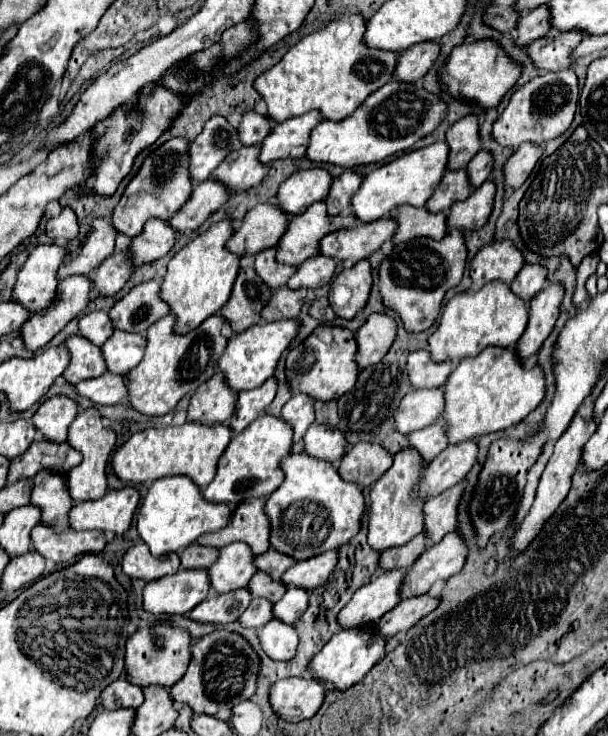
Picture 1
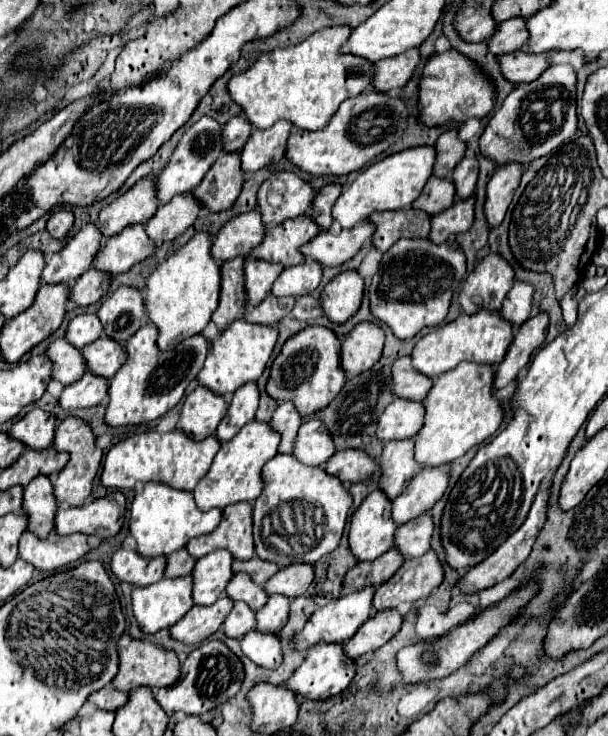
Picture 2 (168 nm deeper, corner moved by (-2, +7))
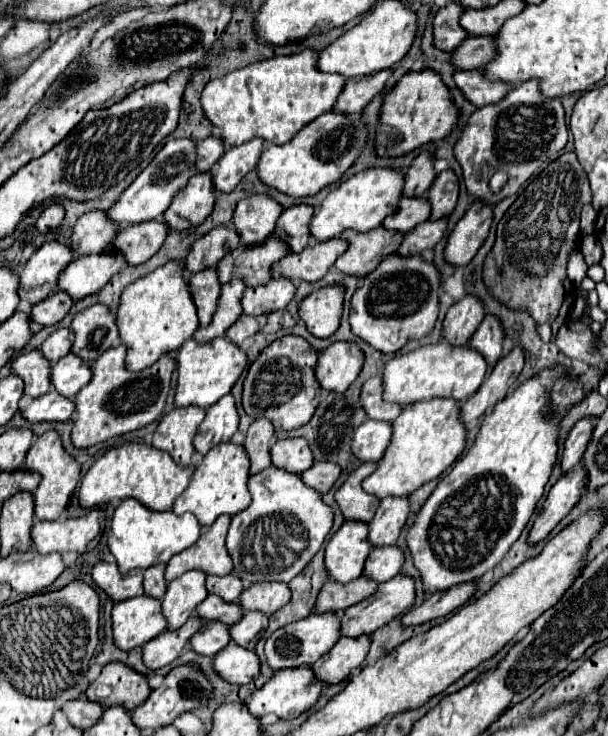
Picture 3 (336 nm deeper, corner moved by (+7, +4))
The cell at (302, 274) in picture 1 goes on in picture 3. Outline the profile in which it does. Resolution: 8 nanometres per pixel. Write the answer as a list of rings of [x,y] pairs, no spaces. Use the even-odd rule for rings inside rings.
[[[278,277],[272,279],[266,285],[260,287],[250,287],[242,293],[240,305],[244,315],[262,315],[262,313],[274,313],[274,311],[284,311],[286,305],[294,297],[294,285],[292,281]]]

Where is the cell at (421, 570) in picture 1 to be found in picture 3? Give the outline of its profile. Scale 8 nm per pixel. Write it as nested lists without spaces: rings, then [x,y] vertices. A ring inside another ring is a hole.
[[[398,573],[390,581],[380,583],[374,595],[370,595],[368,599],[364,599],[364,601],[360,601],[344,611],[344,615],[340,619],[340,635],[352,637],[352,639],[356,639],[360,635],[370,635],[378,627],[384,627],[386,623],[390,623],[392,619],[402,615],[408,607],[412,607],[412,603],[414,603],[414,581],[408,575]]]

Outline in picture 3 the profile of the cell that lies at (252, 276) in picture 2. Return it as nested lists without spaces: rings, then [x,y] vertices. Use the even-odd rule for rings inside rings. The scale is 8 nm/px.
[[[238,279],[222,285],[222,293],[218,299],[218,309],[214,313],[214,319],[208,327],[198,329],[198,333],[194,333],[194,341],[212,341],[214,337],[224,337],[226,329],[238,321],[238,317],[242,315],[240,309],[240,297],[242,297],[242,289],[246,289],[246,285]]]

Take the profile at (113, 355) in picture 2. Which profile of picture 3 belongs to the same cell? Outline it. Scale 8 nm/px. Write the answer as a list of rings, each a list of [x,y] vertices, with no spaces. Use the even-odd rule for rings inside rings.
[[[72,353],[56,361],[50,369],[50,383],[64,397],[74,397],[90,381],[90,377],[90,367]]]

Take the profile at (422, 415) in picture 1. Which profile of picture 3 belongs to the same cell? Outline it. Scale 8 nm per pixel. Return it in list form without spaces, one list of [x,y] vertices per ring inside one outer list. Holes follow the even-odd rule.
[[[366,419],[352,437],[354,457],[360,459],[362,463],[366,461],[378,463],[384,455],[388,441],[390,441],[390,423]]]

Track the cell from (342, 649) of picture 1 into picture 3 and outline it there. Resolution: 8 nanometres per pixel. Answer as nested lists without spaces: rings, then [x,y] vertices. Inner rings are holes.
[[[298,667],[298,669],[284,669],[284,671],[276,671],[272,675],[272,679],[260,687],[258,691],[252,693],[250,701],[246,701],[246,707],[250,709],[250,713],[254,717],[264,717],[268,713],[274,713],[278,719],[294,719],[300,713],[308,711],[320,697],[324,685],[312,675],[310,667]]]

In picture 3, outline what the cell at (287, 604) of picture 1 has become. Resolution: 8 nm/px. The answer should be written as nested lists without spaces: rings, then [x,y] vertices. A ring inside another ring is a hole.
[[[244,613],[242,619],[230,627],[230,639],[244,649],[254,649],[266,627],[268,617],[264,613]]]

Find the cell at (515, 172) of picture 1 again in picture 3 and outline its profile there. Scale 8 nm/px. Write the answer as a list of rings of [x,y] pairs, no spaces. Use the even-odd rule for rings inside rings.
[[[472,203],[466,215],[458,221],[454,231],[448,237],[444,259],[452,267],[464,267],[472,261],[492,223],[492,209],[486,209],[482,203]]]

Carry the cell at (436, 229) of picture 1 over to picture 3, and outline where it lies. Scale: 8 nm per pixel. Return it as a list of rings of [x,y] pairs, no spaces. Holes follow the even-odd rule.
[[[376,227],[370,233],[354,233],[348,229],[340,235],[340,239],[348,241],[348,249],[344,251],[344,255],[338,257],[334,267],[344,275],[366,277],[380,265],[384,257],[398,251],[402,237],[402,233],[382,227]]]

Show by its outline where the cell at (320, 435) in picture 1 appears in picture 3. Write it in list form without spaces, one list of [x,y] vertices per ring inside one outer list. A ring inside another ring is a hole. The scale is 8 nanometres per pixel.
[[[302,437],[294,439],[278,439],[270,445],[270,459],[272,465],[278,469],[286,469],[288,473],[302,473],[312,467],[312,451]]]

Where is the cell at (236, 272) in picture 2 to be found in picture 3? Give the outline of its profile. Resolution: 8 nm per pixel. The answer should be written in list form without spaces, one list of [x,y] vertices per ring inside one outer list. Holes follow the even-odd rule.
[[[212,267],[190,275],[188,281],[190,281],[190,295],[194,295],[194,305],[198,309],[200,327],[206,327],[212,321],[212,315],[216,311],[218,297],[220,297],[218,275]]]

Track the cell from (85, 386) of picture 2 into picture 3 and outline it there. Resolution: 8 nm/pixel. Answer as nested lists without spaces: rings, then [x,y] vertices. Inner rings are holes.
[[[50,391],[38,399],[34,399],[28,407],[24,407],[22,417],[30,423],[42,423],[42,421],[68,421],[74,413],[74,401],[68,397],[62,397],[56,391]]]

